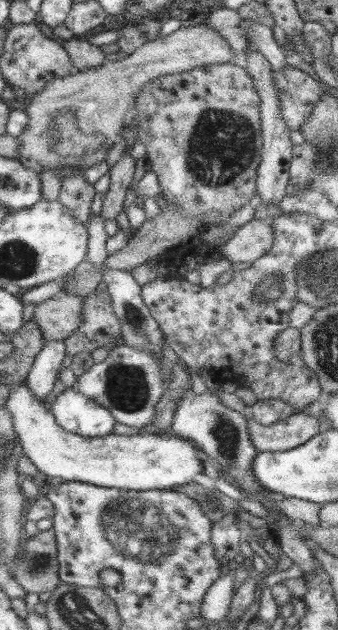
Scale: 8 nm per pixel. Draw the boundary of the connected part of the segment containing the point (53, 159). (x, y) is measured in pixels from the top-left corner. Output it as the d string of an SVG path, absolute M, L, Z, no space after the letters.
M205 23L188 27L181 27L166 36L159 36L156 40L139 46L133 53L118 61L106 60L97 68L75 71L65 77L56 77L46 83L46 86L35 93L32 102L28 104L26 112L29 118L25 131L17 136L19 147L17 160L26 168L38 172L51 170L61 175L83 172L97 162L106 160L108 151L121 138L123 125L131 121L138 113L135 110L137 98L141 88L151 80L179 71L188 71L193 68L204 67L210 64L230 63L236 58L235 52L219 32L206 26Z

